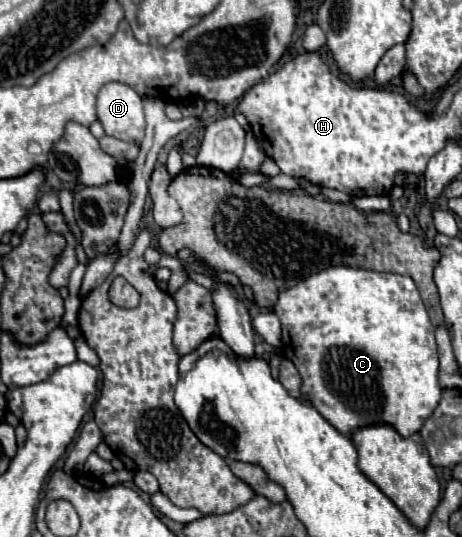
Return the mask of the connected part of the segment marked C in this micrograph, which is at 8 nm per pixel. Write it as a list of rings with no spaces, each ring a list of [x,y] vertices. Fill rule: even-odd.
[[[330,266],[326,270],[320,270],[312,274],[310,278],[298,282],[296,286],[280,292],[278,302],[274,306],[276,316],[282,322],[282,352],[286,358],[294,362],[302,376],[302,396],[310,398],[316,410],[342,434],[352,434],[360,426],[368,424],[390,424],[394,426],[402,436],[412,436],[416,430],[422,428],[424,420],[434,412],[434,408],[440,402],[442,388],[438,384],[438,352],[436,352],[436,340],[432,334],[432,322],[428,318],[428,312],[424,308],[424,302],[418,294],[416,284],[412,282],[410,276],[400,276],[400,274],[390,274],[390,272],[374,272],[374,270],[364,270],[364,268],[350,268],[350,266]]]

